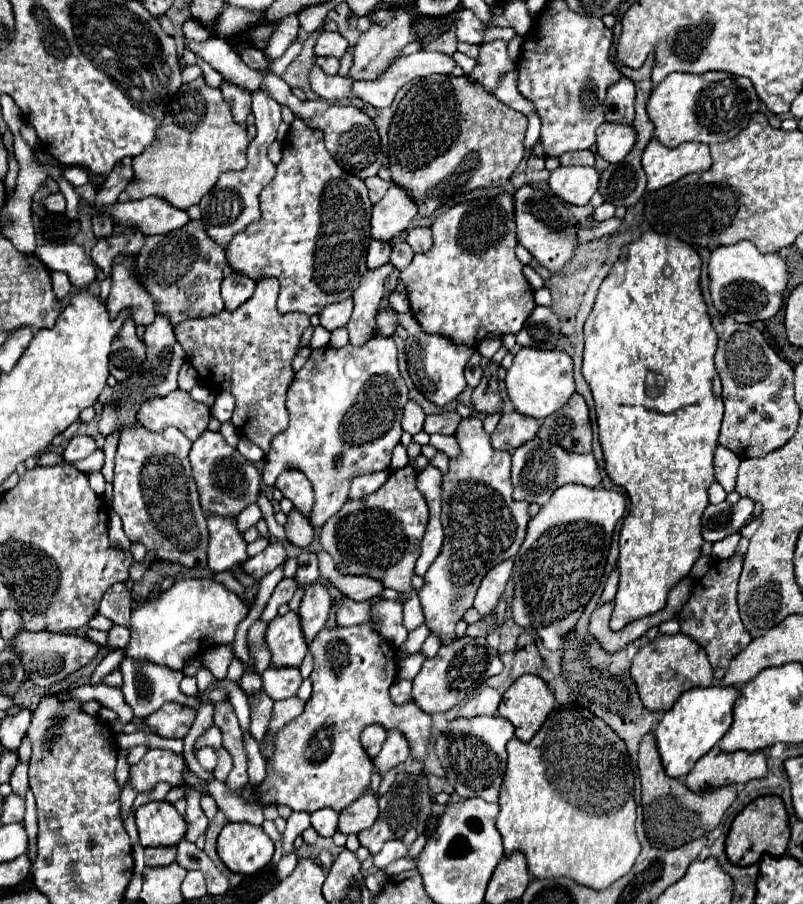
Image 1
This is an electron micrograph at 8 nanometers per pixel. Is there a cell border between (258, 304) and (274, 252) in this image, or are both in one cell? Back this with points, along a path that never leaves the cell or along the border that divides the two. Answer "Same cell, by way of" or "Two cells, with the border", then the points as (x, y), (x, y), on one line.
Two cells, with the border (255, 281), (264, 276), (276, 277), (279, 280), (278, 310), (283, 313), (303, 312), (311, 316)

